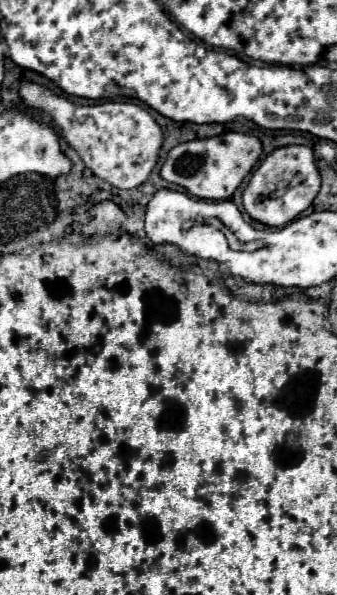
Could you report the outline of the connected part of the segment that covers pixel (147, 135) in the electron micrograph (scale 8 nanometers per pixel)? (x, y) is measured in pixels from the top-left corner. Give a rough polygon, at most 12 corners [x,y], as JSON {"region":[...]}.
{"region":[[20,79],[24,107],[50,115],[86,167],[142,185],[164,133],[136,103],[74,105]]}

